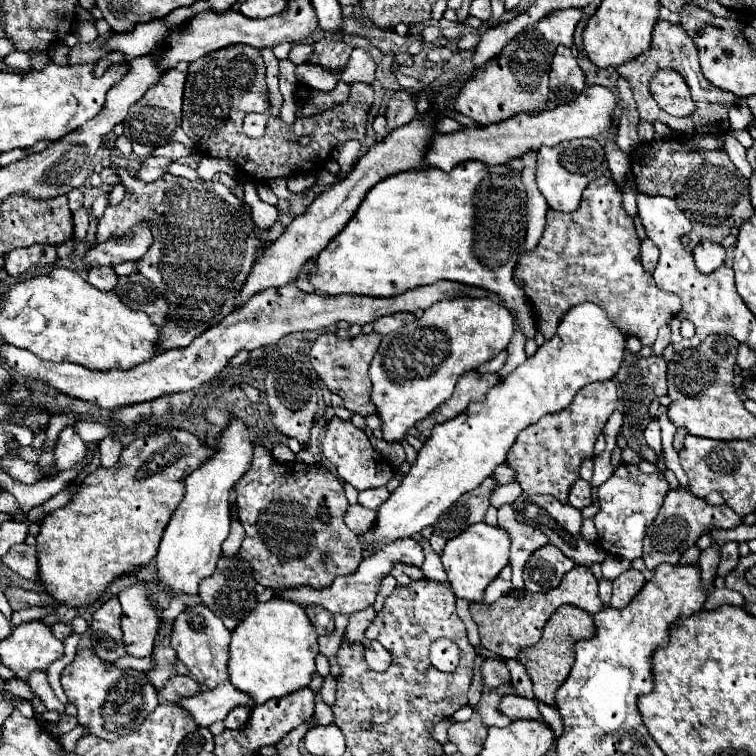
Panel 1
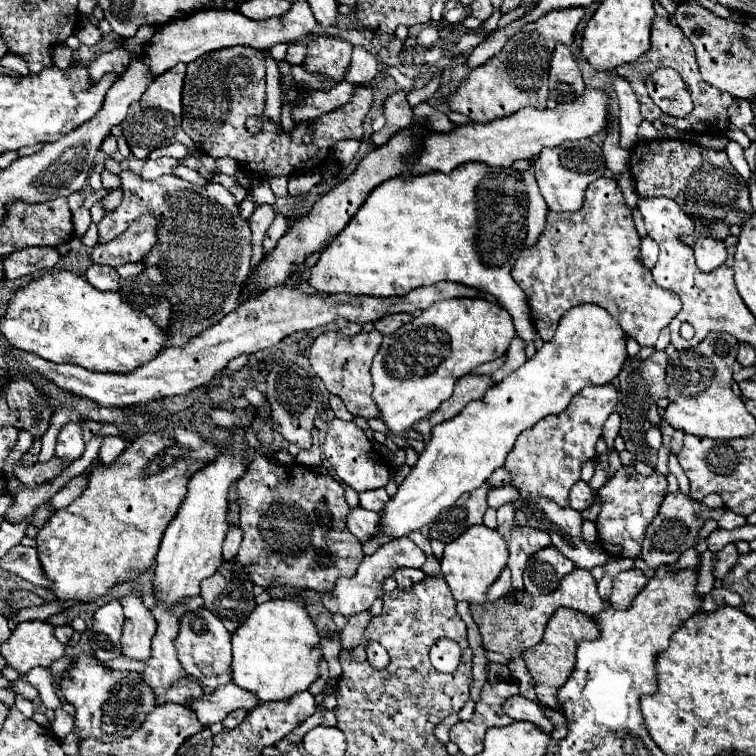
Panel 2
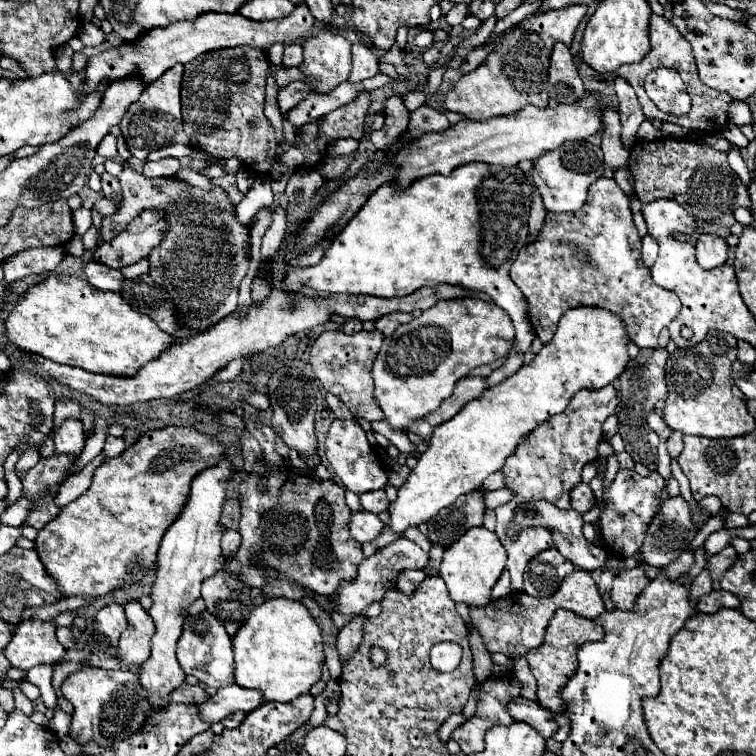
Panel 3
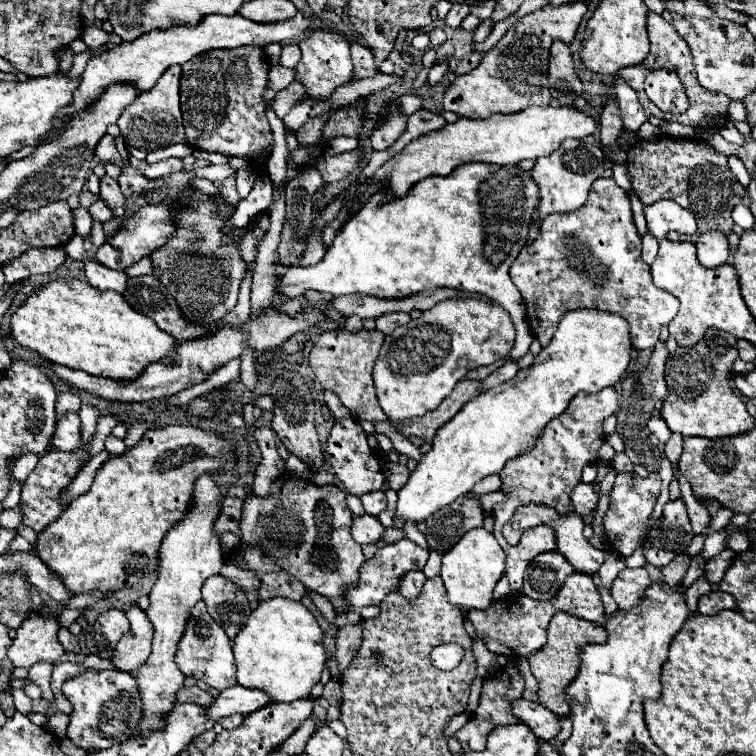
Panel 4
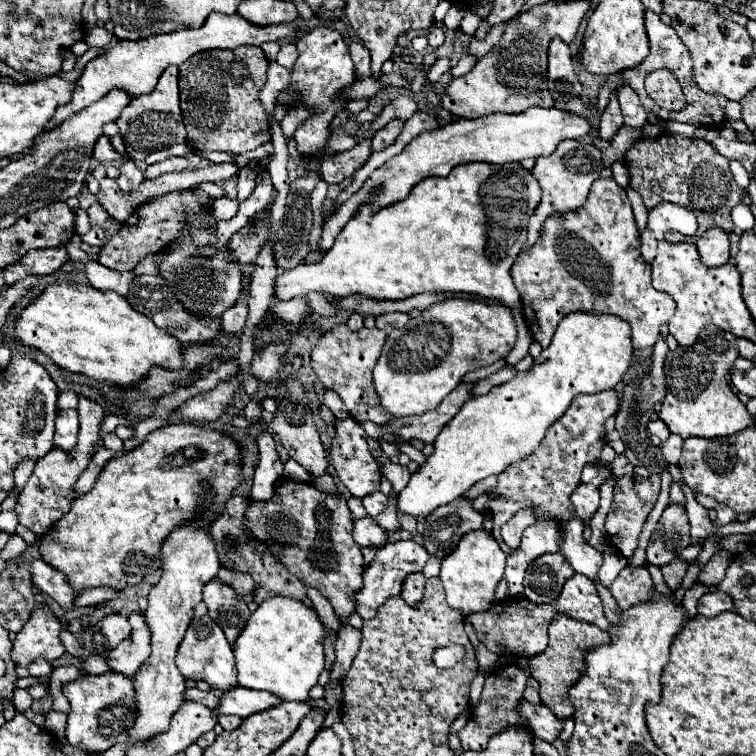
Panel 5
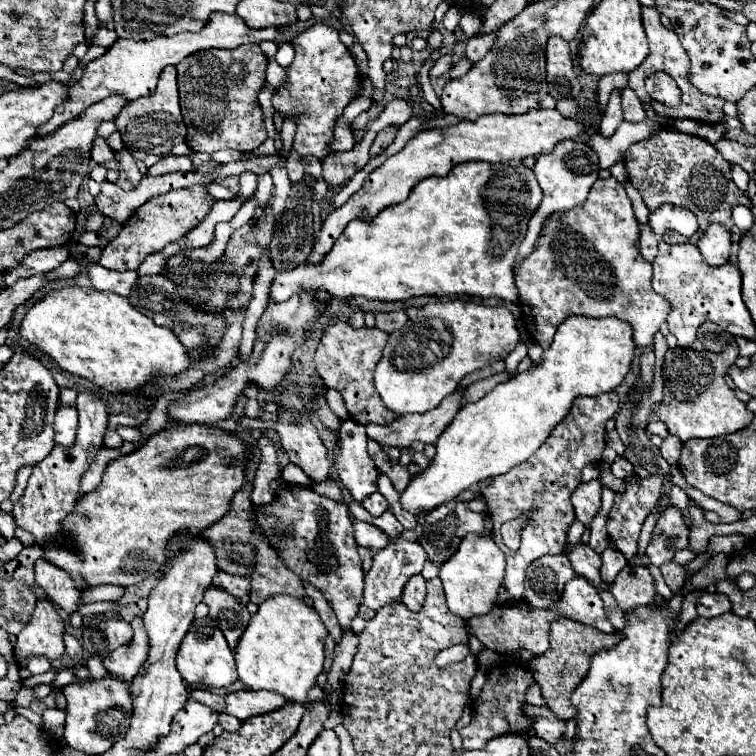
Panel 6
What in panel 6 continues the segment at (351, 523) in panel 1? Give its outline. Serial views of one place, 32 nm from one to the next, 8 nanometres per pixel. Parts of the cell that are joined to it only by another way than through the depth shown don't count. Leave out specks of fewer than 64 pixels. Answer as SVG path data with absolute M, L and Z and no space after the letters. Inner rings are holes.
M356 522L354 524L354 538L356 538L358 546L368 548L372 554L380 552L382 548L386 548L390 544L390 538L380 528L376 528L368 522Z

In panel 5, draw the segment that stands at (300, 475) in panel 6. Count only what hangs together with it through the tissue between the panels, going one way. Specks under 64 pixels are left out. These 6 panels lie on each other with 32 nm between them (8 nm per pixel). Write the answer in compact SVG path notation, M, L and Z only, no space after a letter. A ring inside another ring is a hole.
M288 460L284 464L284 478L290 480L302 480L302 482L312 482L312 476L308 476L308 472L294 460Z

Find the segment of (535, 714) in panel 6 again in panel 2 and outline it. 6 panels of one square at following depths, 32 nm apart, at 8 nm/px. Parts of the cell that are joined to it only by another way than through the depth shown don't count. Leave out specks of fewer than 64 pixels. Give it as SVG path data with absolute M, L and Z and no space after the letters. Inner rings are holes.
M510 698L504 702L504 712L508 712L508 716L512 720L526 720L532 724L538 724L540 730L552 734L554 724L546 718L546 714L542 712L540 704L526 700L526 698Z

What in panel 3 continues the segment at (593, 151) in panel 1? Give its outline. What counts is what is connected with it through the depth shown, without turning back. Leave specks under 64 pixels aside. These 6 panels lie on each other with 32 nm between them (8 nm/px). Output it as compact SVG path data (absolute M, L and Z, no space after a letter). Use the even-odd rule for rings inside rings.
M586 140L564 142L560 148L546 152L534 162L532 180L540 190L546 212L576 212L586 202L588 188L604 174L604 156L600 146Z

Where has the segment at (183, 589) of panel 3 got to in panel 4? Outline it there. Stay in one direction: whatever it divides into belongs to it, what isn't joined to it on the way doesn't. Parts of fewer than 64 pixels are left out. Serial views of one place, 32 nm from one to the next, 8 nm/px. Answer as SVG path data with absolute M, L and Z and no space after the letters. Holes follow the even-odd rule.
M202 476L196 480L196 492L194 492L194 504L190 512L184 516L182 522L178 522L164 538L160 548L160 576L150 592L150 606L146 610L148 620L154 626L154 638L152 638L152 654L150 658L138 668L136 682L140 688L142 708L144 716L140 718L140 724L136 726L134 736L146 736L146 732L162 730L166 726L166 716L174 708L176 694L184 686L184 674L180 674L180 668L174 662L176 646L184 634L186 622L192 616L194 604L202 598L200 588L210 578L216 576L224 564L220 540L212 532L214 522L220 514L220 488L214 480L214 476Z

